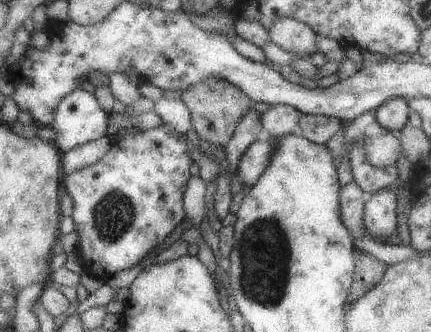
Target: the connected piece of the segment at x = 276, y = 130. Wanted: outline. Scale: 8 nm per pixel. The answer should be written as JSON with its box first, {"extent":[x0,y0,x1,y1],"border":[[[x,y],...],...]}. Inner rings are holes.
{"extent":[260,105,300,137],"border":[[[272,105],[262,107],[260,124],[264,128],[264,135],[272,137],[291,134],[300,122],[300,111],[290,105]]]}

